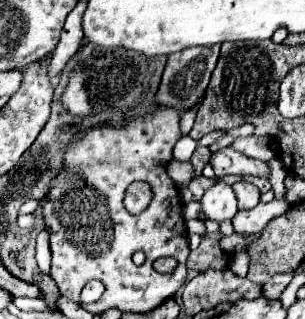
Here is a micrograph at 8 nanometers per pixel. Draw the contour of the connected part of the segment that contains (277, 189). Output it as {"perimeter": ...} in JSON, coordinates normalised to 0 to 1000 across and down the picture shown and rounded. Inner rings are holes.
{"perimeter":[[[915,495],[892,498],[879,508],[885,517],[885,555],[882,567],[892,583],[892,599],[898,599],[898,624],[938,624],[938,592],[931,592],[931,561],[941,549],[941,533],[934,517]]]}

